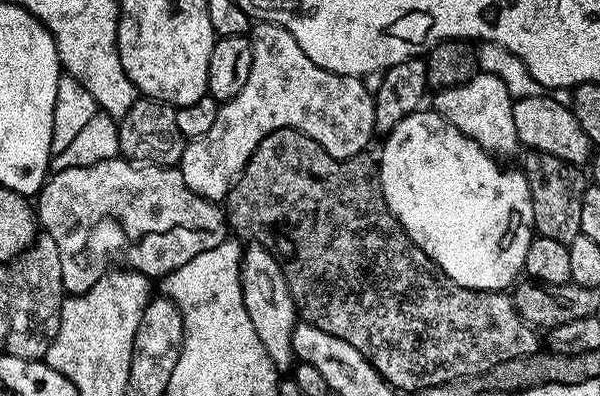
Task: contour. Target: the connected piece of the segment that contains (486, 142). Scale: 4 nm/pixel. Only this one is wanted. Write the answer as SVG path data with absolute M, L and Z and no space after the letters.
M478 71L467 82L459 86L440 89L431 104L432 111L440 114L448 124L454 124L468 140L473 140L483 150L494 157L513 156L519 149L515 134L515 114L513 113L514 96L497 76Z

